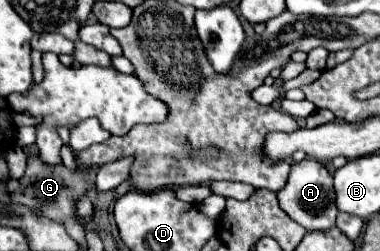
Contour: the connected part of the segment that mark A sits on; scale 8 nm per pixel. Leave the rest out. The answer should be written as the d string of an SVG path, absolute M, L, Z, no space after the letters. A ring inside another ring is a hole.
M306 157L304 161L292 163L288 181L278 191L278 203L280 203L280 207L284 207L288 217L294 219L296 223L304 225L306 231L326 231L332 225L336 225L338 209L336 209L336 193L334 193L334 185L332 185L332 175L316 159Z

